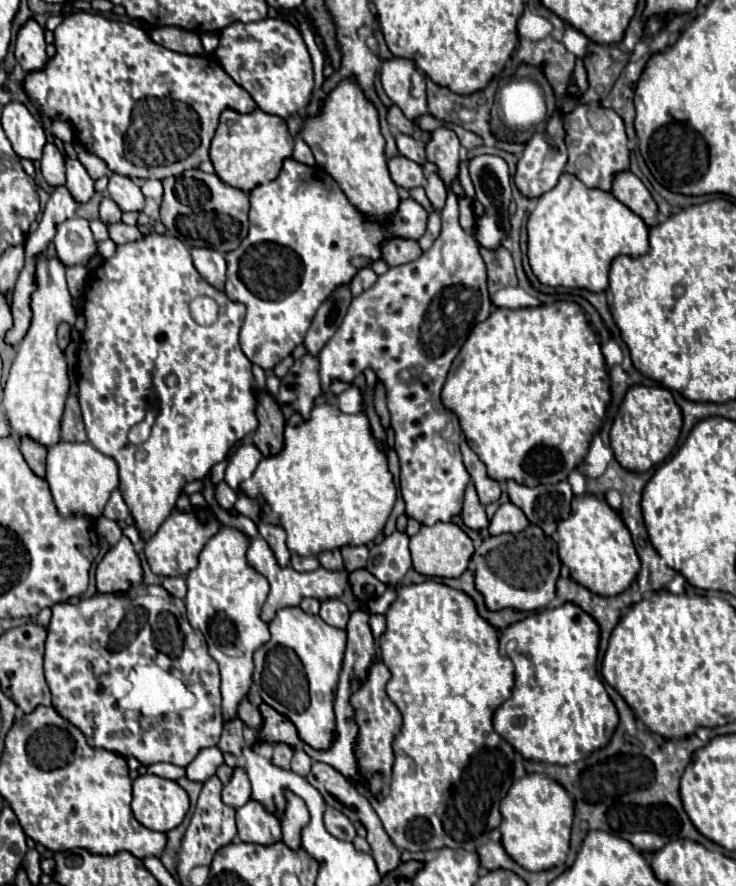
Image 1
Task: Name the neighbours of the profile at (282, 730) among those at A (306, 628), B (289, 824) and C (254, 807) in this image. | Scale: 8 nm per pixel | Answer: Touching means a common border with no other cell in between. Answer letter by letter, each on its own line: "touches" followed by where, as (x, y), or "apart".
A: touches (286, 717)
B: apart
C: apart

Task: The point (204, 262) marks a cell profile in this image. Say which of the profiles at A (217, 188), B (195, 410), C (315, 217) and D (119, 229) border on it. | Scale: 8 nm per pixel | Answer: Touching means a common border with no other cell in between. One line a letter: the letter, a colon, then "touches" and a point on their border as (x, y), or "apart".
A: touches (212, 248)
B: touches (199, 273)
C: touches (226, 272)
D: apart

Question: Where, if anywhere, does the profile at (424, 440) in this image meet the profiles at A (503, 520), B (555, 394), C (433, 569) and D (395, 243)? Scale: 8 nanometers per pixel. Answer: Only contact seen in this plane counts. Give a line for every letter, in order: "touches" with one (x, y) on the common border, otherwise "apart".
A: apart
B: touches (448, 372)
C: touches (435, 523)
D: touches (407, 261)

